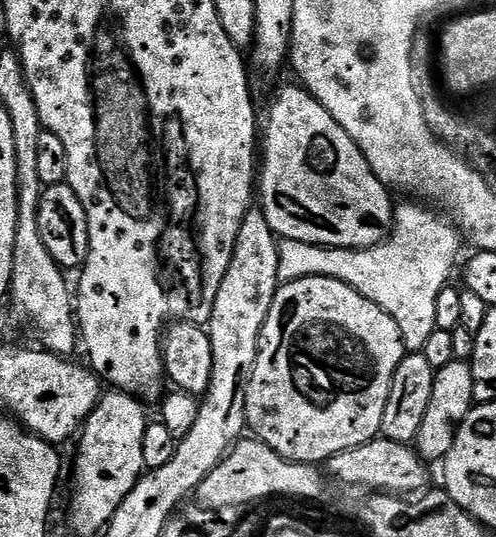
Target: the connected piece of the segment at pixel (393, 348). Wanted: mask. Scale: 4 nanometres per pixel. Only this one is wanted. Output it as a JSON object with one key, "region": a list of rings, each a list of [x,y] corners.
{"region":[[[309,276],[301,280],[282,283],[275,294],[273,308],[269,308],[269,316],[265,320],[263,331],[259,337],[257,364],[253,368],[253,376],[249,380],[249,388],[245,396],[245,412],[250,433],[255,433],[252,435],[258,441],[273,448],[273,452],[277,452],[283,458],[288,458],[291,462],[312,464],[326,463],[328,458],[337,456],[349,448],[357,448],[361,444],[371,442],[380,437],[381,416],[385,416],[385,404],[389,404],[389,388],[393,384],[397,364],[401,364],[404,353],[403,337],[397,320],[393,320],[393,316],[389,316],[389,312],[385,312],[380,306],[373,304],[373,300],[361,296],[361,292],[357,292],[349,284],[325,276]]]}

